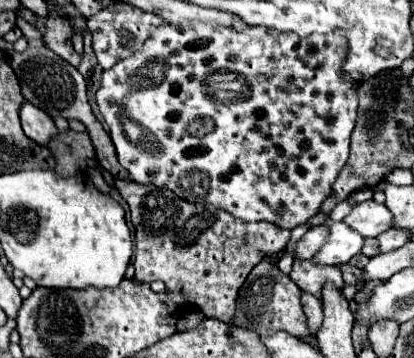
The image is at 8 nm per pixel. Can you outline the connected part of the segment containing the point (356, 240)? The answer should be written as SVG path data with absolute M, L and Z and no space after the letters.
M330 223L330 237L324 249L316 253L314 261L322 265L348 263L354 255L362 251L362 245L364 245L364 237L360 237L356 229L348 229L348 225L344 223Z

